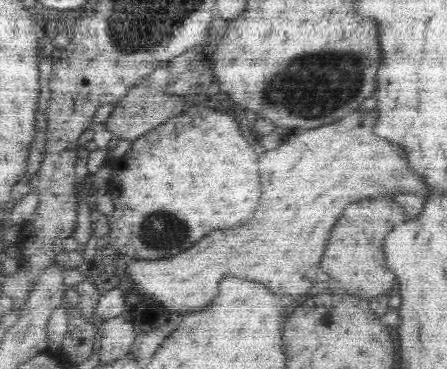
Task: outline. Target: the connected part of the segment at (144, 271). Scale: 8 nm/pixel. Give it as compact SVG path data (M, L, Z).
M356 112L356 120L354 116L350 114L348 118L340 120L340 122L331 123L319 128L313 128L310 130L304 130L300 135L289 133L289 137L282 145L264 152L260 158L258 158L258 164L260 164L260 180L262 180L262 200L254 212L254 218L238 228L232 228L232 230L216 230L216 232L210 232L206 238L202 238L194 248L190 248L188 252L182 252L174 258L168 258L168 260L134 260L134 262L128 262L128 274L132 278L132 282L136 284L138 292L152 298L152 300L158 300L162 302L168 310L172 312L182 312L180 308L192 308L194 312L196 310L202 310L206 304L210 304L210 300L214 300L216 292L218 292L218 282L224 278L224 276L238 276L238 278L246 278L246 280L258 280L260 284L264 284L266 288L270 288L274 294L290 294L290 296L299 296L308 292L308 288L312 286L312 280L316 280L316 272L318 272L318 266L320 266L320 260L324 256L324 250L326 250L326 244L328 244L328 238L330 238L330 232L332 228L336 226L338 218L342 216L344 208L348 204L354 204L358 200L364 200L364 198L376 198L378 194L382 196L394 196L394 194L424 194L428 196L430 188L428 184L422 180L422 176L418 176L412 168L410 168L410 162L406 158L406 152L402 146L398 144L392 144L380 136L374 134L374 126L376 126L376 112L372 112L372 116L368 114L360 114Z

